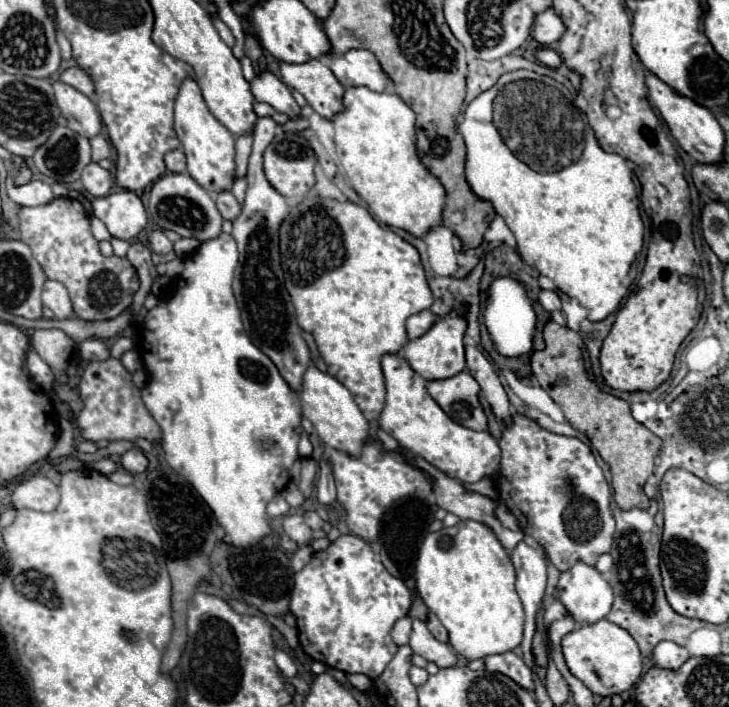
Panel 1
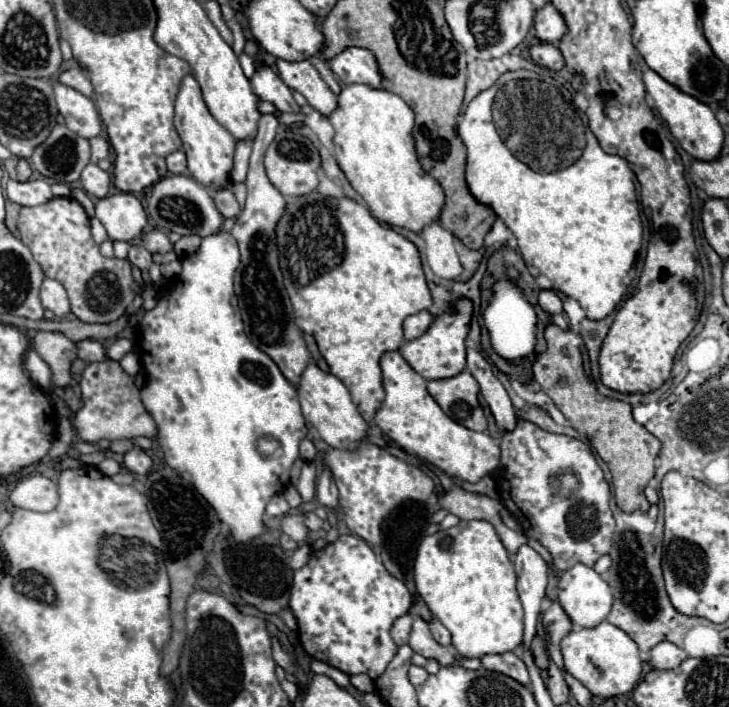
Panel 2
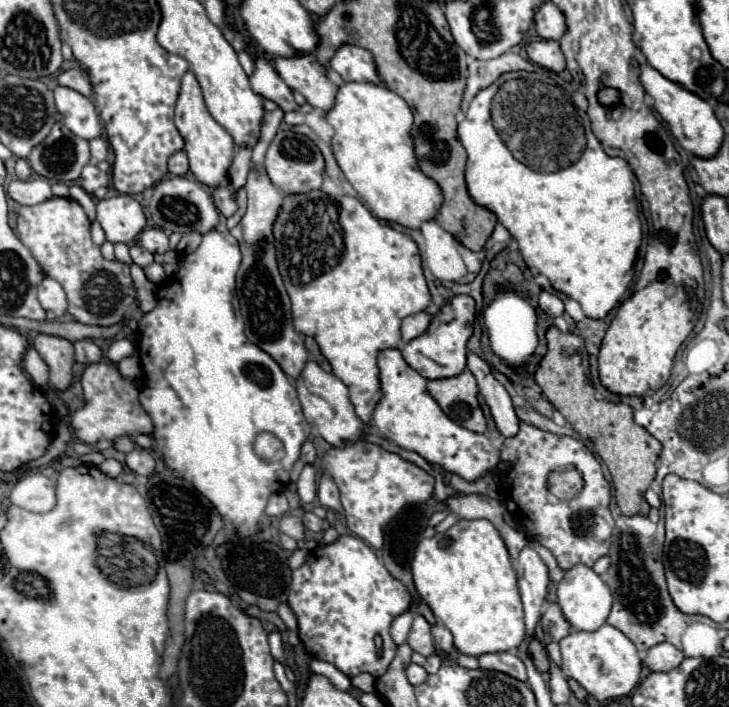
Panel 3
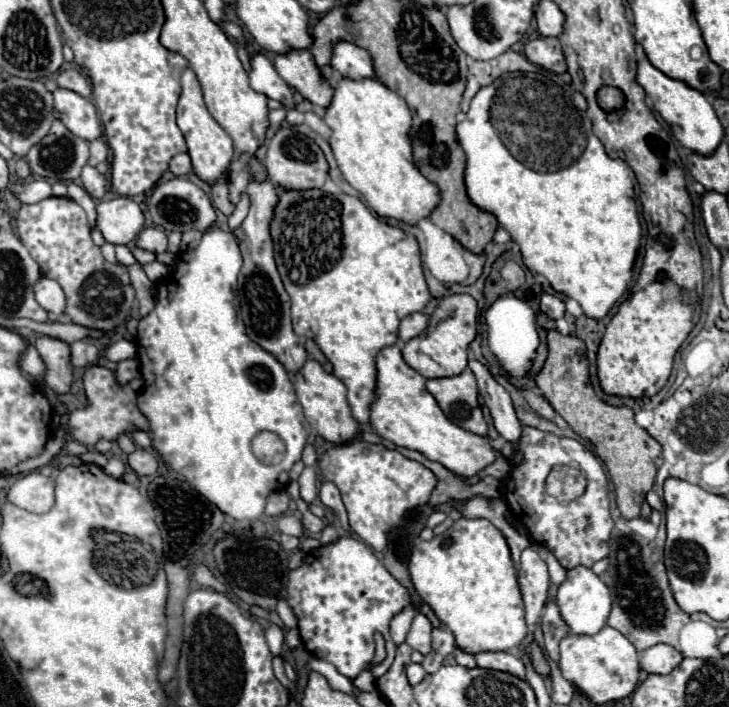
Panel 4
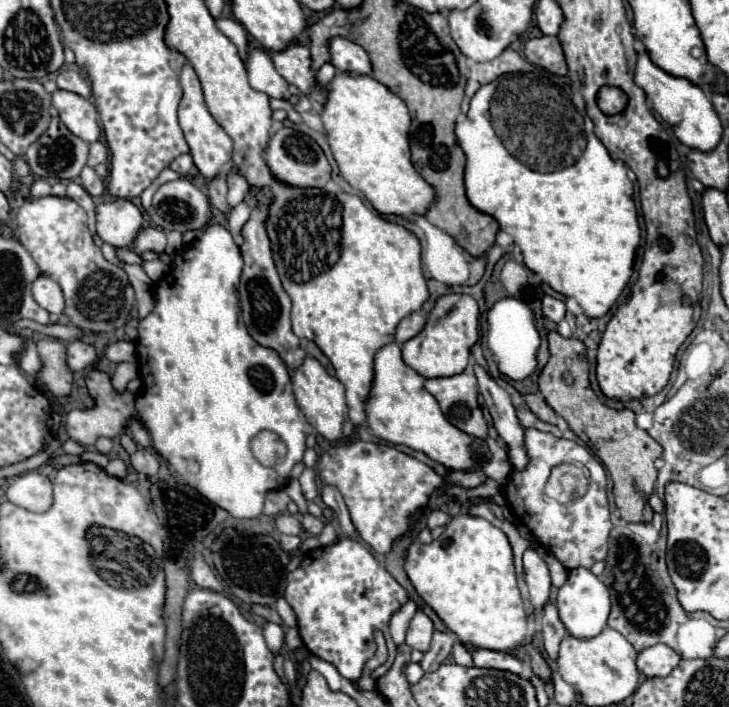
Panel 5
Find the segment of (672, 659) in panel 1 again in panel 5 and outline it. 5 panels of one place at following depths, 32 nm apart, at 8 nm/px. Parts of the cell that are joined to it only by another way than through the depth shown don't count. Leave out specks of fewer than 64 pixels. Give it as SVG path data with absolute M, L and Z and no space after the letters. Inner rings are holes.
M656 644L652 648L646 648L638 654L638 670L644 672L648 678L652 676L668 676L676 664L680 662L680 654L666 644Z

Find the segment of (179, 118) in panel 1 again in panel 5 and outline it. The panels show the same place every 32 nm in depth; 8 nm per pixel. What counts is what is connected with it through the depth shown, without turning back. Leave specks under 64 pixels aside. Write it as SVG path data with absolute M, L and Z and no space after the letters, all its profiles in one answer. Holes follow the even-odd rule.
M186 64L182 68L180 86L184 90L184 96L182 96L180 106L178 106L178 124L180 124L180 128L186 136L186 142L190 146L190 156L194 160L194 166L196 166L198 174L212 180L212 176L218 176L222 166L232 160L232 138L220 128L220 124L208 112L204 96L202 96L200 80L198 80L198 76L196 76L196 72L190 64Z

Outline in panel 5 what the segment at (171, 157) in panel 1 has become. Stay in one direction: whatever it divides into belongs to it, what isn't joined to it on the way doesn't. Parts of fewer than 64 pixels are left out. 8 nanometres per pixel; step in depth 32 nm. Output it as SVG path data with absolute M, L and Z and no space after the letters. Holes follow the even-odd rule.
M180 154L180 156L176 156L176 158L172 160L170 168L172 168L174 172L178 172L180 176L184 176L184 174L188 174L188 172L194 168L194 162L192 162L192 158L190 158L188 154Z

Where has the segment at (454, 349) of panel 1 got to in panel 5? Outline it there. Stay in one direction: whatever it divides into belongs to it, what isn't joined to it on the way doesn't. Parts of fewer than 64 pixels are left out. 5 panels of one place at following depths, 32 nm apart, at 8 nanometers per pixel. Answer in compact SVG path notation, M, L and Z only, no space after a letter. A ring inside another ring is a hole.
M448 294L436 300L426 328L402 344L404 362L424 378L456 376L468 366L472 344L478 340L478 304L468 294Z

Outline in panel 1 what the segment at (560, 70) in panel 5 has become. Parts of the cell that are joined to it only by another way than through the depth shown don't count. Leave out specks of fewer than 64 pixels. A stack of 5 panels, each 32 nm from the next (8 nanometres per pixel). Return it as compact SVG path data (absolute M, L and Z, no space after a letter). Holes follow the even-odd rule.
M540 48L540 50L536 52L536 58L538 58L542 64L550 66L550 68L558 68L558 66L562 64L560 56L558 56L552 48Z

